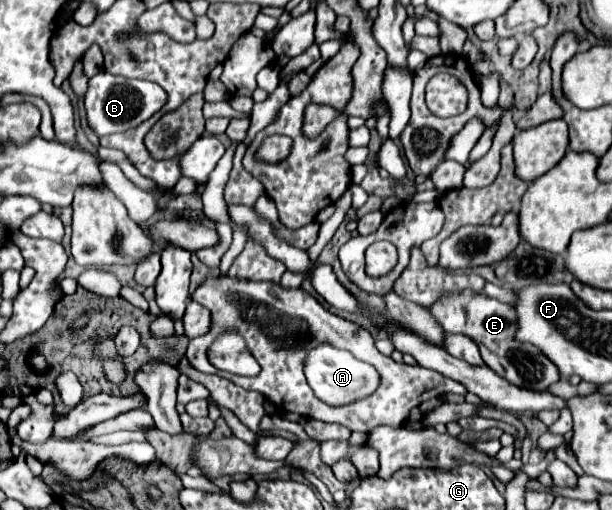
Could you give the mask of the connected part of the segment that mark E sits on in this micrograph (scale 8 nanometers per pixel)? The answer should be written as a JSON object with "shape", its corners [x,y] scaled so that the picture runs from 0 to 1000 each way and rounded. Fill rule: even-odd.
{"shape":[[[750,571],[714,590],[708,602],[701,602],[701,610],[721,633],[727,653],[753,653],[770,661],[783,676],[792,716],[799,716],[806,727],[812,727],[819,739],[832,743],[835,751],[887,767],[917,743],[910,716],[887,688],[881,688],[881,680],[864,673],[848,673],[842,665],[845,610],[835,598],[815,594],[812,586],[802,586],[796,578]]]}

